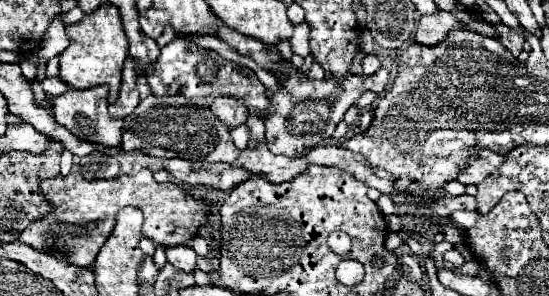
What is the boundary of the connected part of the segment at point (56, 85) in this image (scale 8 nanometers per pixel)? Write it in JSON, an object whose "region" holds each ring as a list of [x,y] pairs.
{"region":[[[46,77],[42,81],[42,87],[48,95],[58,95],[58,93],[64,93],[64,89],[68,87],[60,77]]]}

